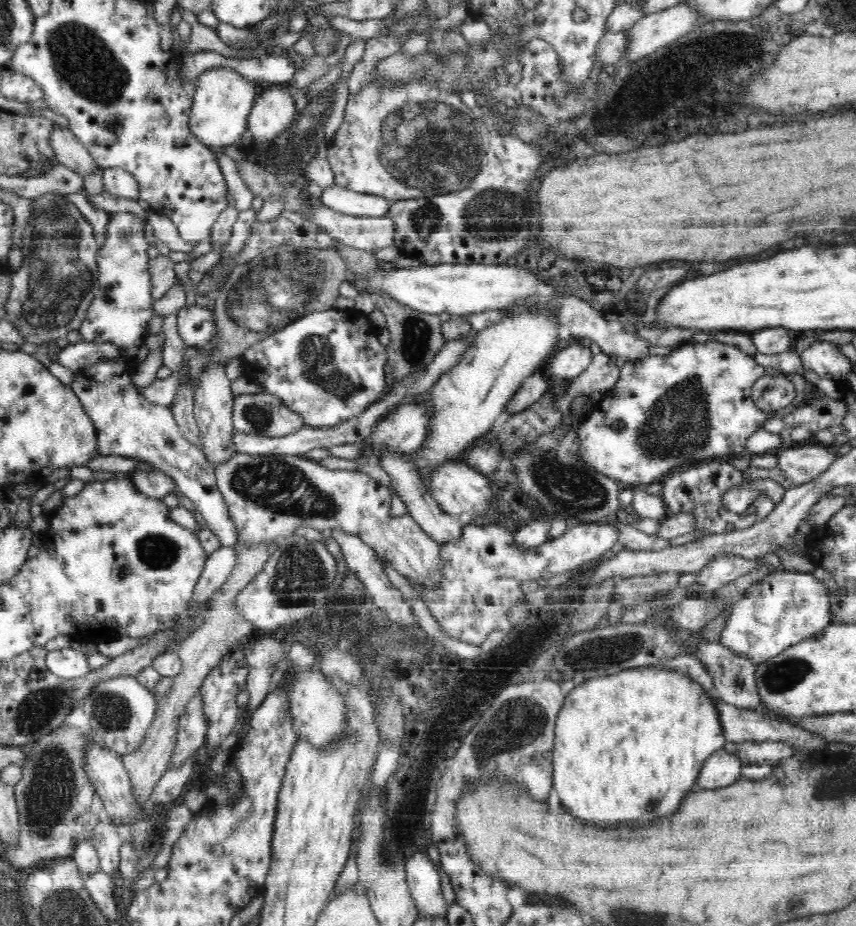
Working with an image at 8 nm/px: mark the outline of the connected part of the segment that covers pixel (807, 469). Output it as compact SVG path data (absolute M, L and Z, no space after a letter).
M820 444L789 446L775 455L778 458L778 468L785 478L793 486L800 486L802 483L814 481L826 472L837 460L836 450L837 448Z

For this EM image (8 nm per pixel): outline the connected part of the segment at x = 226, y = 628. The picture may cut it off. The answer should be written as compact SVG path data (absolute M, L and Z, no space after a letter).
M265 541L254 547L238 548L236 566L230 572L228 580L212 596L211 608L209 614L204 616L204 624L192 632L174 651L181 660L182 668L176 676L172 677L173 688L164 698L164 702L156 703L155 713L144 735L142 746L138 750L121 757L130 775L130 781L132 781L132 793L134 793L136 803L140 805L140 808L154 790L156 782L169 768L170 757L174 752L177 740L179 718L183 714L183 709L186 708L187 701L201 688L206 676L210 674L210 670L214 666L218 666L218 662L222 662L222 656L228 652L228 648L231 648L236 642L243 642L258 633L258 629L251 622L244 620L236 613L234 600L236 600L238 592L242 591L262 570L271 554L269 546L272 543L272 541Z

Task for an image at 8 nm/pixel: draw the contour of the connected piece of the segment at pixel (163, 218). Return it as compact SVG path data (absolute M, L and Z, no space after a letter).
M144 209L144 212L147 216L148 228L151 228L153 234L162 240L171 251L186 252L187 254L192 251L196 243L182 238L176 225L166 215L160 215L152 209Z

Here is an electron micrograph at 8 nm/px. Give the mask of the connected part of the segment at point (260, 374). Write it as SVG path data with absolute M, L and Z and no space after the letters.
M335 307L314 311L295 319L276 334L264 337L247 348L240 356L242 374L252 376L250 379L253 382L282 400L283 406L298 414L303 426L328 430L362 414L386 388L384 364L388 352L379 341L379 332L367 315Z

